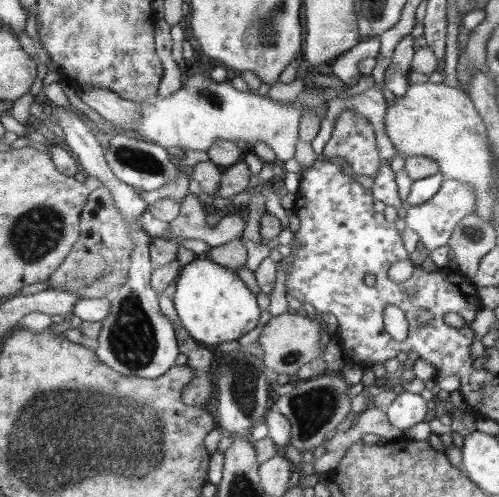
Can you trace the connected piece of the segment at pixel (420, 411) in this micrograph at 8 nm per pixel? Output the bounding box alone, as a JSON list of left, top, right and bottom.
[385,391,428,431]

